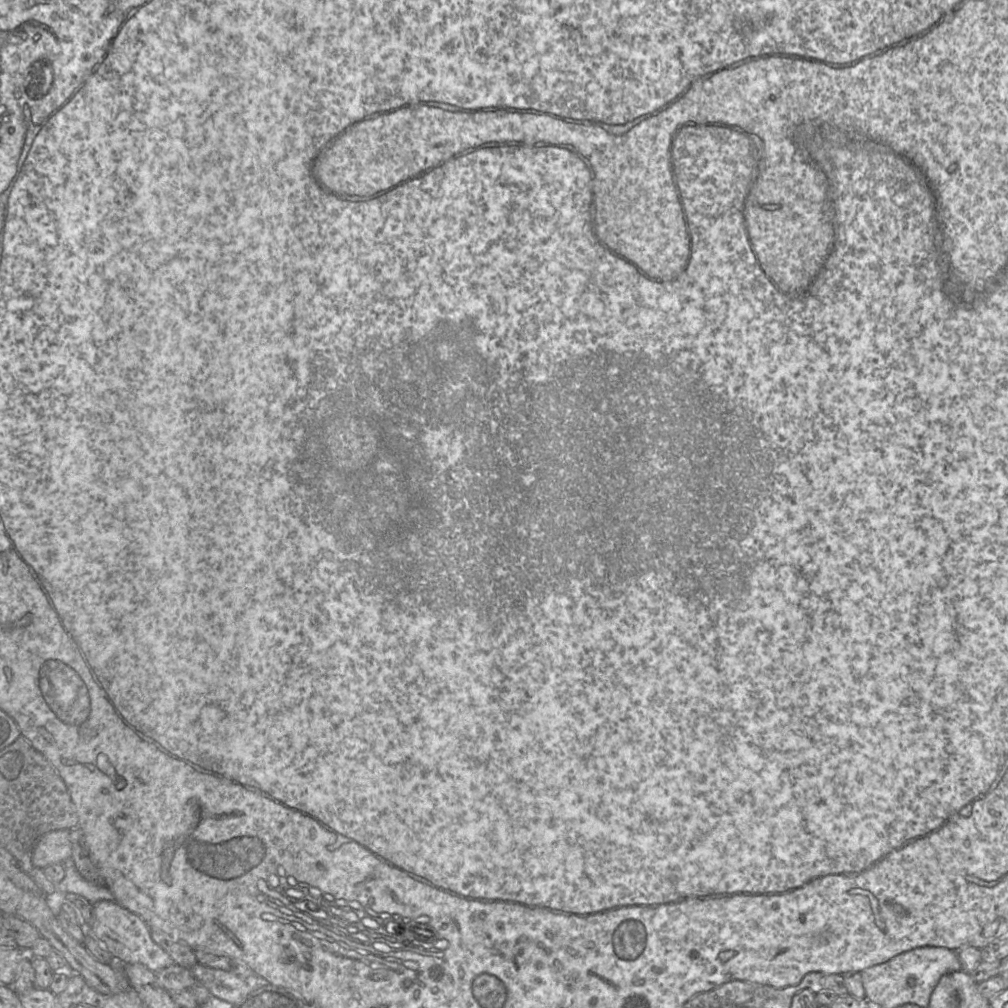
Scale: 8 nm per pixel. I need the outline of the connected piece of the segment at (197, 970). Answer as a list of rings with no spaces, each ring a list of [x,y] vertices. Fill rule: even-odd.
[[[196,964],[189,969],[196,981],[201,982],[211,993],[233,1005],[241,1004],[252,992],[268,984],[268,982],[252,974],[240,977],[233,973]]]

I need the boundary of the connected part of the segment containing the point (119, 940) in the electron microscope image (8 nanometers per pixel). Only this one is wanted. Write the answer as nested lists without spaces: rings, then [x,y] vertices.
[[[115,900],[93,904],[92,924],[86,929],[120,964],[142,964],[153,972],[174,965],[172,958],[153,941],[145,921]]]

